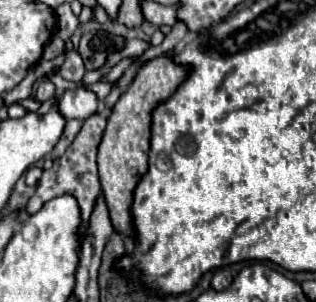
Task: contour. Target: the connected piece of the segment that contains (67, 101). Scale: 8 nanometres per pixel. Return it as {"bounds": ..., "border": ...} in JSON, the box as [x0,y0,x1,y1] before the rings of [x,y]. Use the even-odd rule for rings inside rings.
{"bounds":[58,89,98,119],"border":[[[68,89],[58,101],[58,111],[66,119],[86,119],[96,113],[98,97],[86,89]]]}

